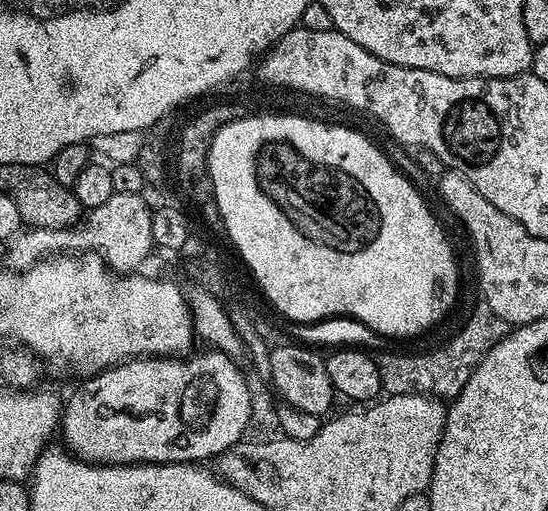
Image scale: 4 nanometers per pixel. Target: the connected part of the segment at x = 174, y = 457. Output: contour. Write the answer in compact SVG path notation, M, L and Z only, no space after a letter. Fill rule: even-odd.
M212 348L205 349L204 354L192 353L180 360L175 356L148 356L145 358L133 358L124 360L117 366L111 366L100 374L92 374L71 394L71 399L66 399L61 410L61 434L63 430L62 445L76 458L82 458L84 462L106 464L108 466L133 466L136 464L170 464L182 462L184 464L199 464L202 458L214 459L224 454L231 446L244 441L247 425L251 422L251 390L247 387L247 378L239 371L240 363L222 351Z

